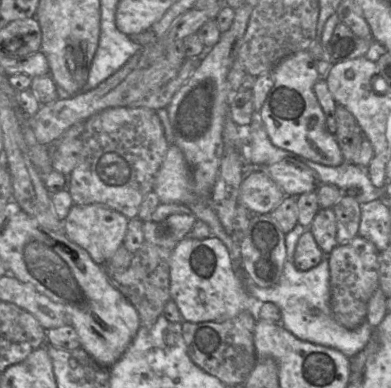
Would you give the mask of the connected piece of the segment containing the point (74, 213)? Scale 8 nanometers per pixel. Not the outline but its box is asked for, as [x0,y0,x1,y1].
[64,204,128,265]

